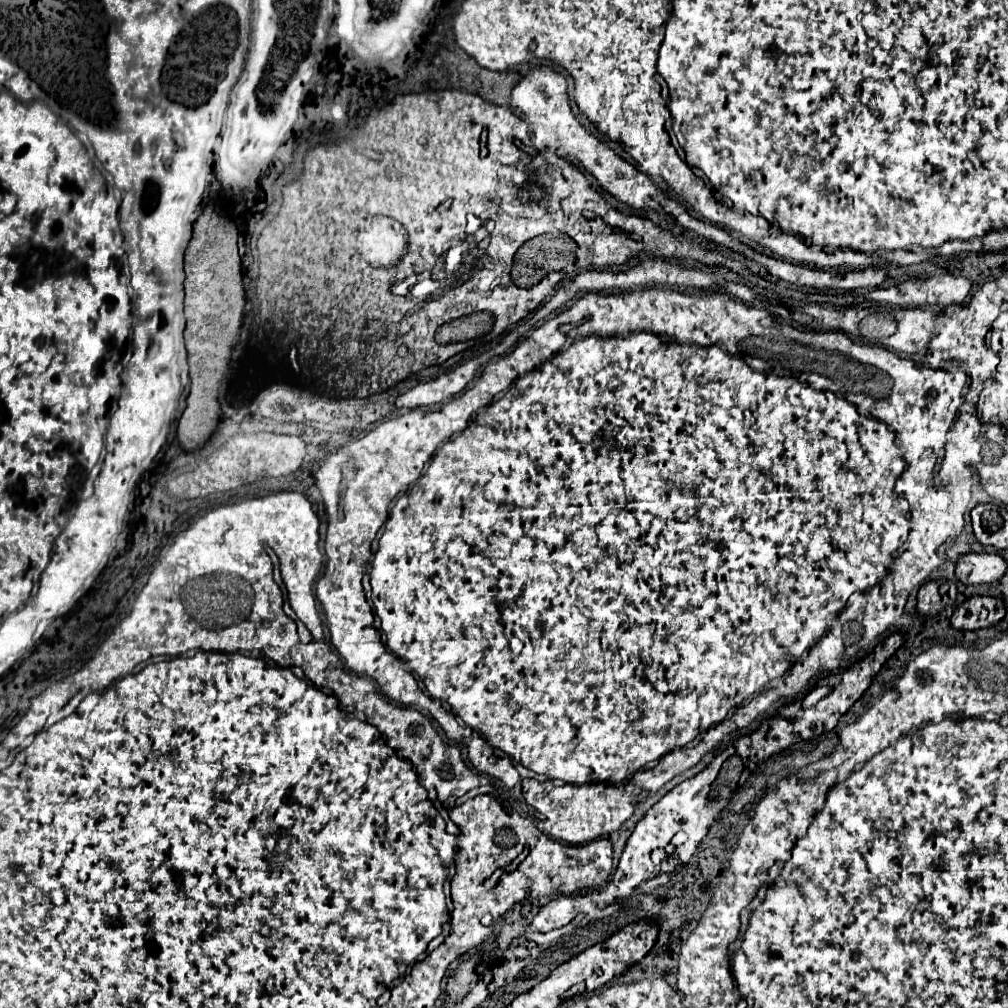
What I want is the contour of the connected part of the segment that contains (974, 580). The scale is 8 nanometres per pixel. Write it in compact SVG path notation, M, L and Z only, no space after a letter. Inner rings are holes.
M966 554L956 564L956 578L966 586L994 584L1006 574L1006 562L998 554Z

